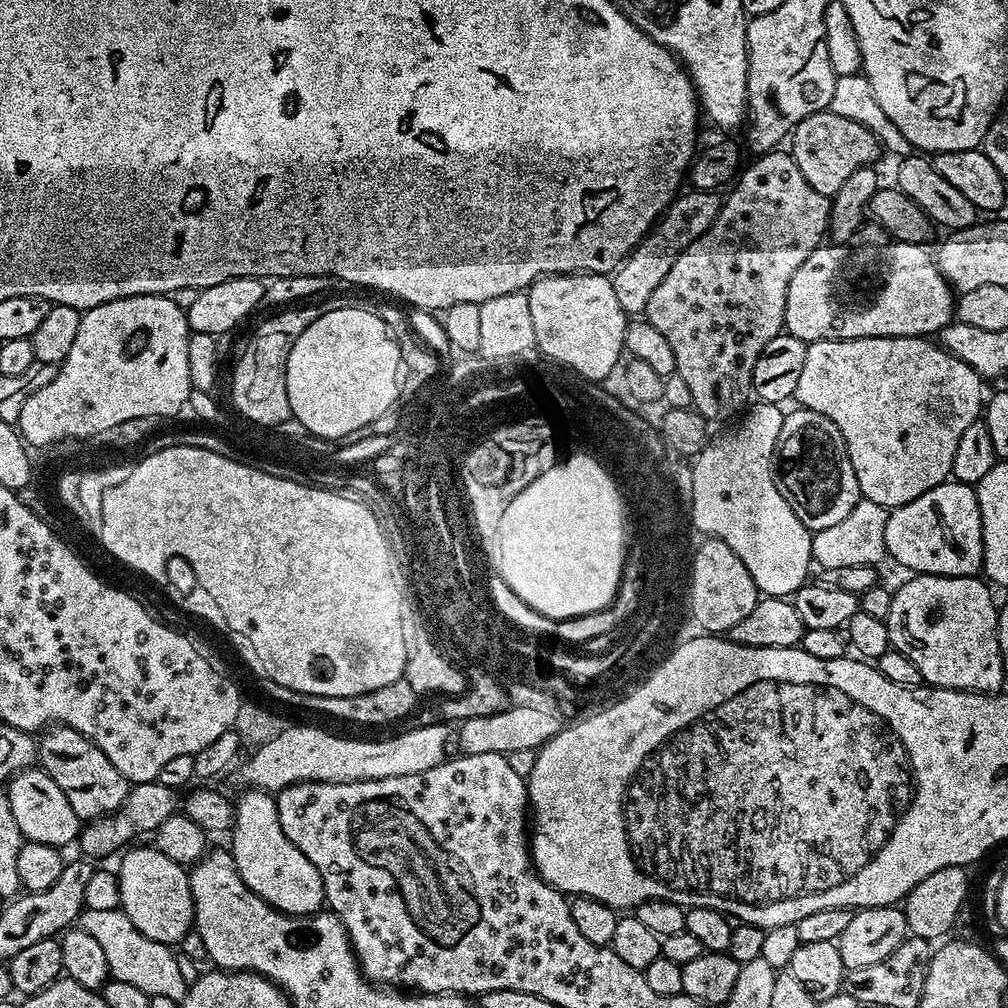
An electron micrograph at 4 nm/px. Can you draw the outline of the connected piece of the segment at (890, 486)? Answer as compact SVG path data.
M863 336L853 340L813 340L798 378L795 403L826 414L842 430L863 499L889 510L914 502L952 476L954 456L966 428L979 421L986 391L982 378L962 358L923 336Z

